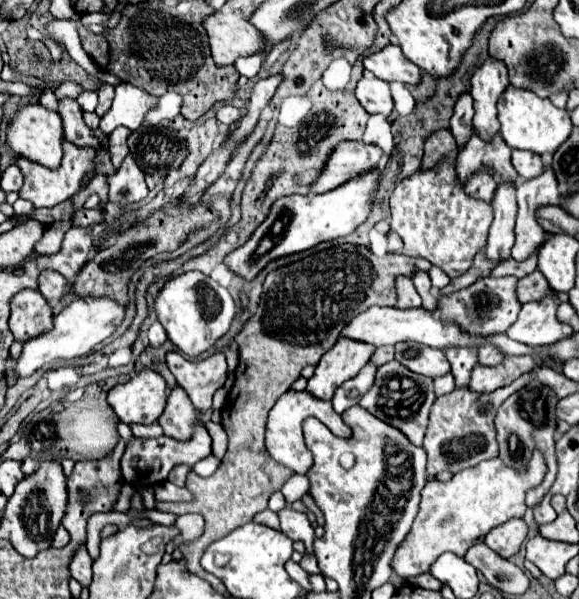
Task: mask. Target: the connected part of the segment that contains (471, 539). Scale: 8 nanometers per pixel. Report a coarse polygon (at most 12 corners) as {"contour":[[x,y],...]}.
{"contour":[[481,461],[427,481],[393,555],[407,579],[439,555],[459,557],[493,527],[525,515],[527,471]]}

